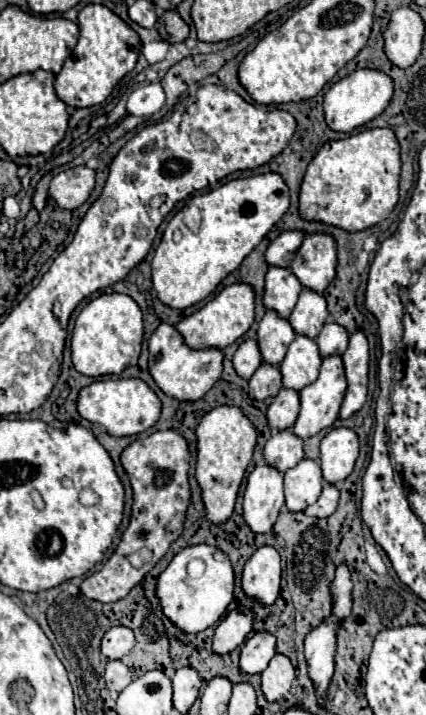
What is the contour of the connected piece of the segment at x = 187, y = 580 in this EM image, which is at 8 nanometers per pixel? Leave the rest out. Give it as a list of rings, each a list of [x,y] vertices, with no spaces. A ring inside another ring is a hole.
[[[199,544],[199,546],[183,548],[179,554],[175,554],[175,558],[169,562],[169,566],[157,578],[155,592],[157,592],[163,614],[171,622],[177,628],[181,628],[183,632],[197,634],[197,632],[203,632],[205,628],[213,626],[225,614],[229,602],[233,600],[233,582],[235,582],[235,574],[233,574],[227,554],[223,554],[219,548]],[[193,560],[201,560],[205,564],[205,568],[199,576],[191,576],[187,572],[189,562],[193,562]]]

